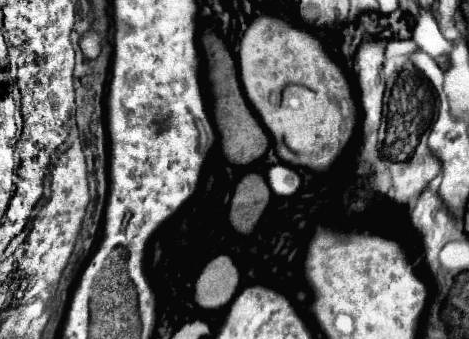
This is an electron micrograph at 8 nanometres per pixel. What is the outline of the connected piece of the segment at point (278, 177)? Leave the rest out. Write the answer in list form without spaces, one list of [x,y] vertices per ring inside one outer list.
[[[288,164],[272,166],[268,170],[268,174],[266,174],[266,180],[268,180],[272,192],[276,196],[284,196],[284,198],[292,196],[300,188],[300,184],[302,184],[300,174],[292,166],[288,166]]]

